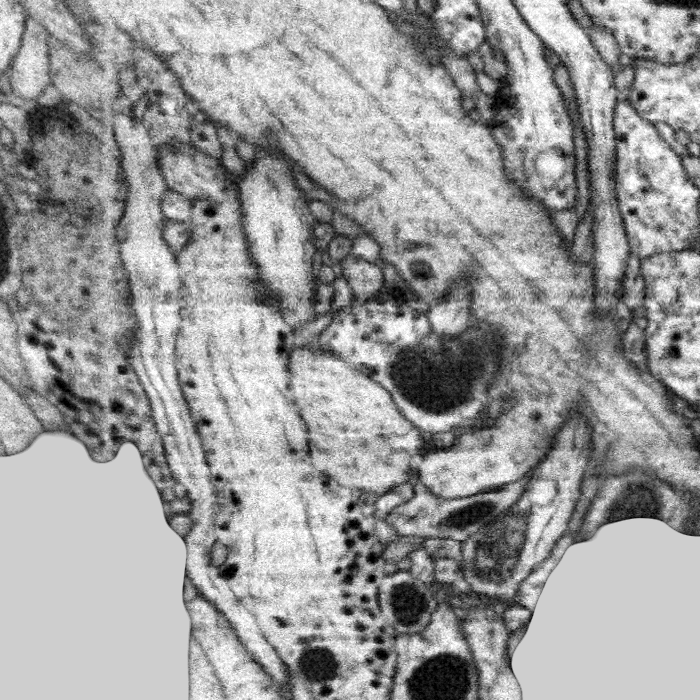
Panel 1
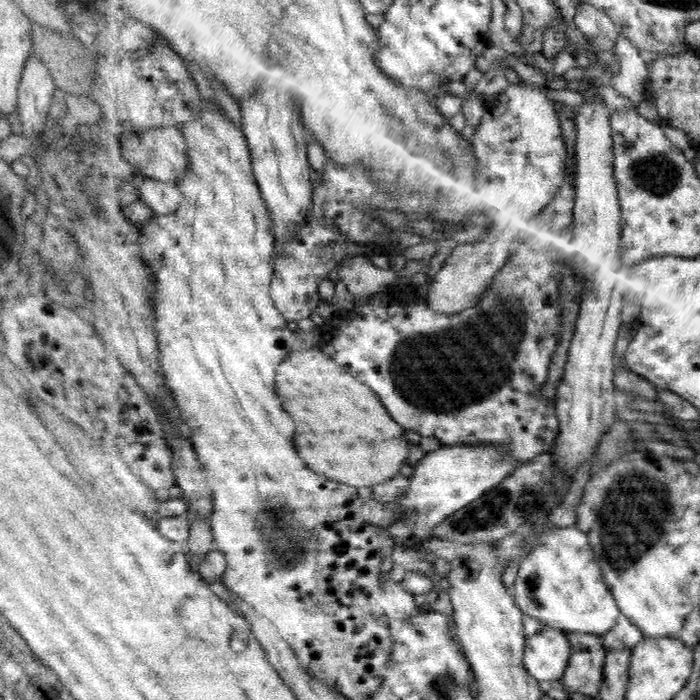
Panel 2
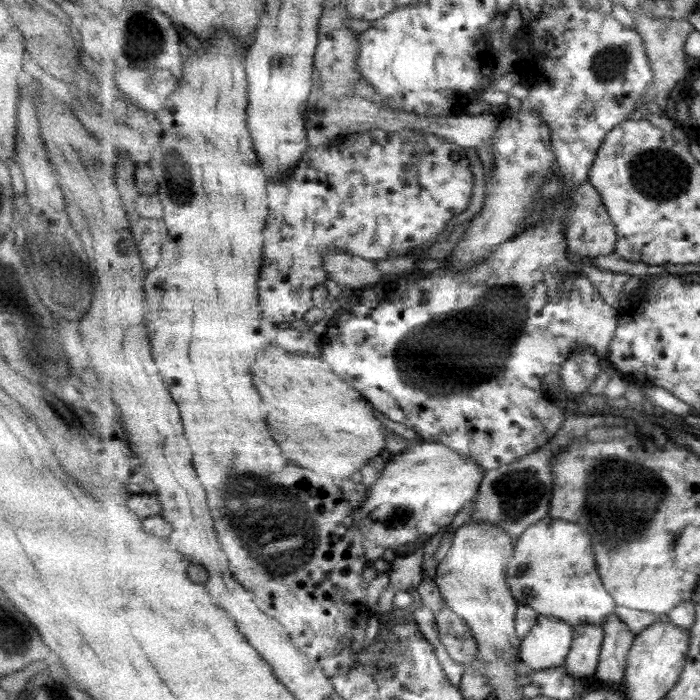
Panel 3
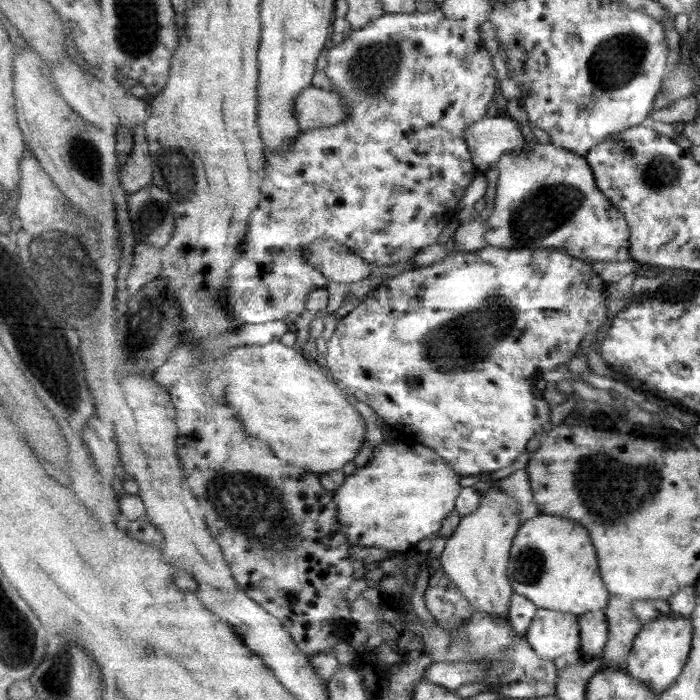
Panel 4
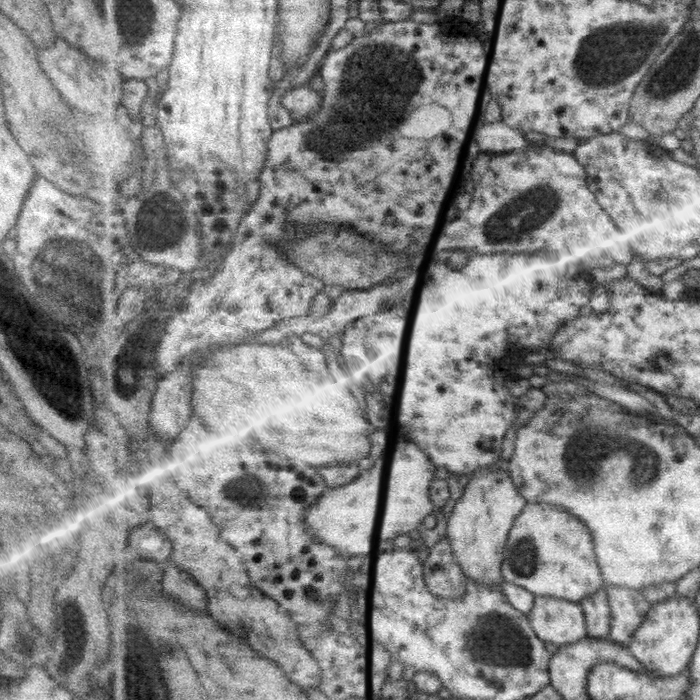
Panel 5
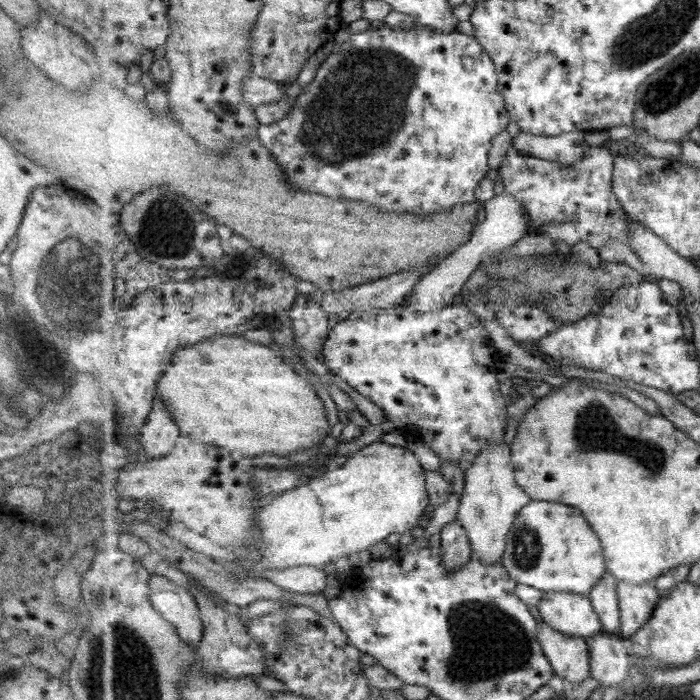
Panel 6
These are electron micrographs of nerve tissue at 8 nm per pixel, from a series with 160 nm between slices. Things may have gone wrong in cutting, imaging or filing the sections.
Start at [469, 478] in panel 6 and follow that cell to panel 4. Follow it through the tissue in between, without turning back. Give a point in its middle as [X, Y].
[477, 559]

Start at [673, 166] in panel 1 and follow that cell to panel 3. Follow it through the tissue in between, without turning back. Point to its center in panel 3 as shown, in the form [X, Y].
[668, 210]

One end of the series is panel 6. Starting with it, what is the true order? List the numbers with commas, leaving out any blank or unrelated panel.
6, 5, 4, 3, 2, 1

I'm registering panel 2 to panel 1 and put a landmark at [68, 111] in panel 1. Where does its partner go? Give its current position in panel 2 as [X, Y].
[73, 114]

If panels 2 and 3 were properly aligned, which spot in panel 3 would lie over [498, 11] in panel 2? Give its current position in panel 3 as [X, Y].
[503, 14]

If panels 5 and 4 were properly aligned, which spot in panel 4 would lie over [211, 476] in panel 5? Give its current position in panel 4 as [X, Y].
[194, 477]

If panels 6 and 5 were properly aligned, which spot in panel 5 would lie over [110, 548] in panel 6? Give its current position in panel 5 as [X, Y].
[122, 547]

